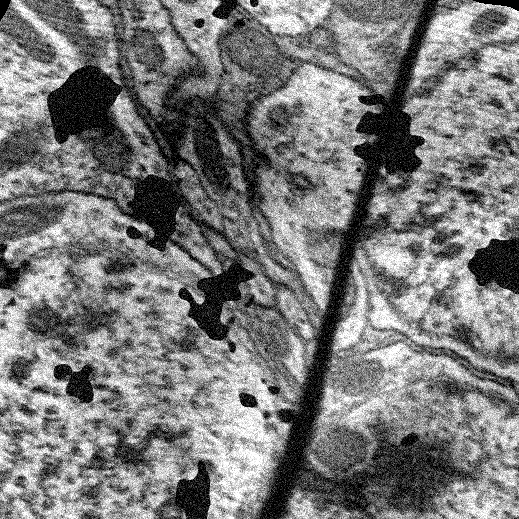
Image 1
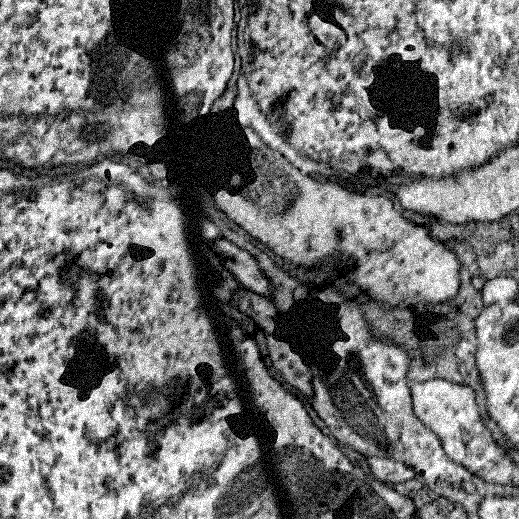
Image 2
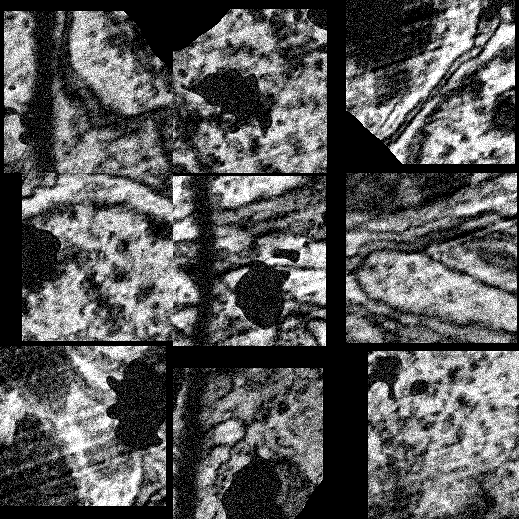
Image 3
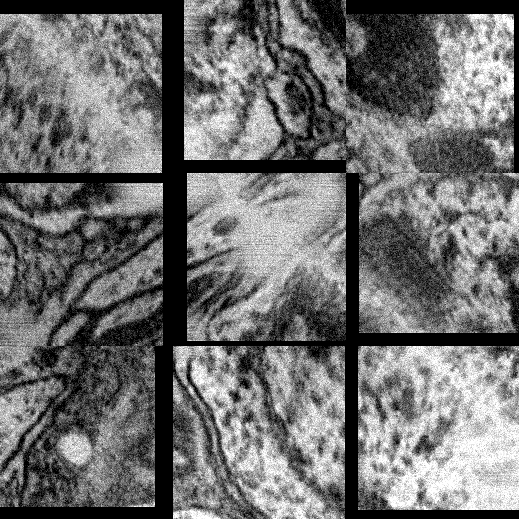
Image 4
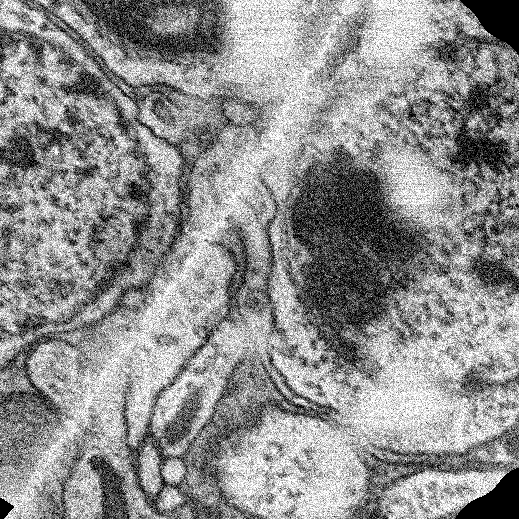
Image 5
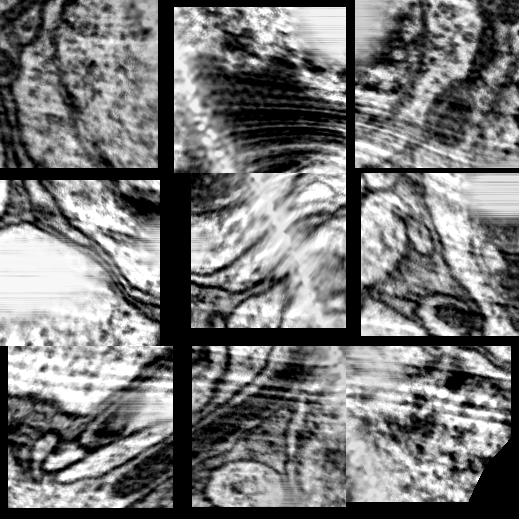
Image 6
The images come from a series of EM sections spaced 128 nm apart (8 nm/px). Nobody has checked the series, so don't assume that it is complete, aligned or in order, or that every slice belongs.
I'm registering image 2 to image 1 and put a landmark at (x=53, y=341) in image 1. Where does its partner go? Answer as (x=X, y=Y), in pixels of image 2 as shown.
(x=129, y=422)

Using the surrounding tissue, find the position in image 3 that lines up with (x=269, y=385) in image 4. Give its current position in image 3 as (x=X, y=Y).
(x=22, y=153)

